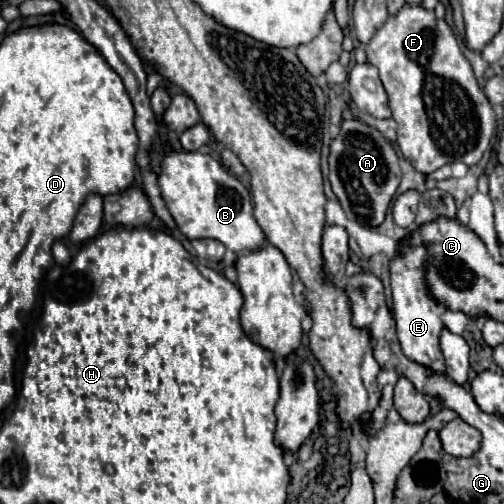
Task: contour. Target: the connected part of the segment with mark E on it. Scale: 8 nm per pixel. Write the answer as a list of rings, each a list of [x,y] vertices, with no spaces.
[[[426,246],[400,248],[390,260],[390,278],[392,278],[392,314],[396,320],[396,334],[402,346],[402,354],[416,364],[444,374],[444,356],[440,352],[440,330],[442,330],[442,312],[444,306],[434,302],[428,296],[424,284],[424,262],[426,262]]]

